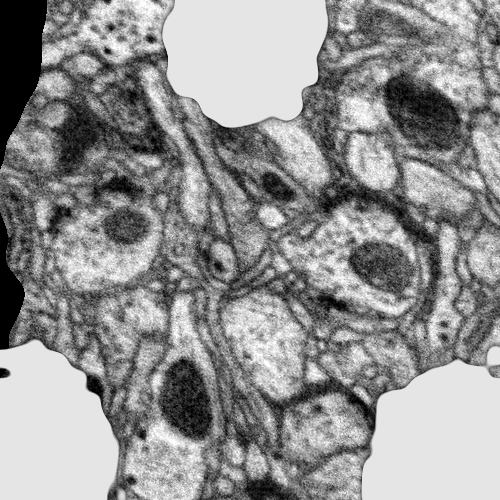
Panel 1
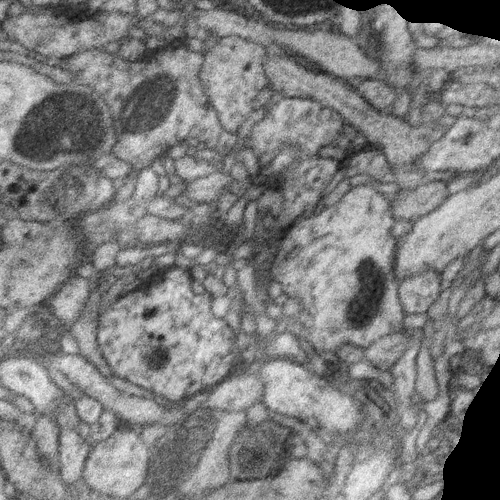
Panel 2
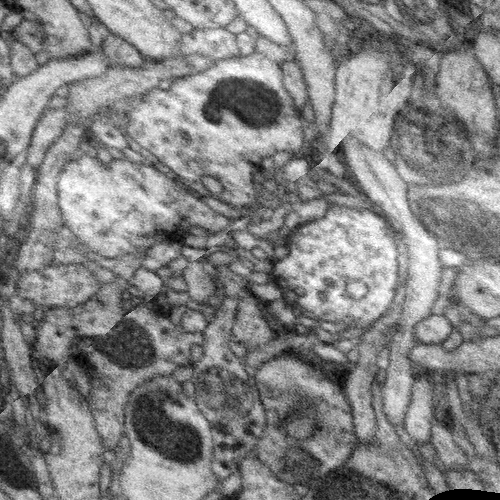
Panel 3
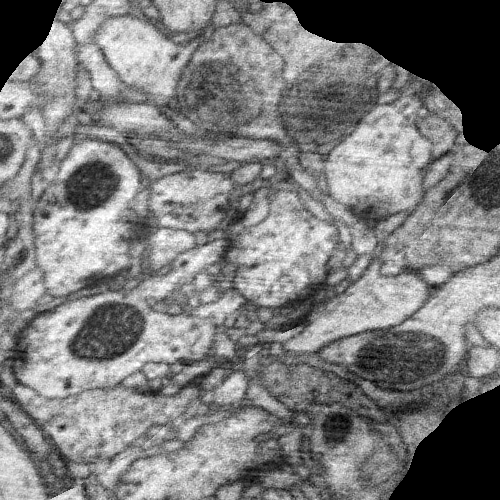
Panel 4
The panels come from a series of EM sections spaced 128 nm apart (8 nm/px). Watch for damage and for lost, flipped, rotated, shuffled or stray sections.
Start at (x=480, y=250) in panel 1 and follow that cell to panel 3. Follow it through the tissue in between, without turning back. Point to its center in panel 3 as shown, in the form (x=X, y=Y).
(x=491, y=291)

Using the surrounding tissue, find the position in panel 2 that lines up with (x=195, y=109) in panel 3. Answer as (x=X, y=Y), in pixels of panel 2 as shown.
(x=367, y=257)

